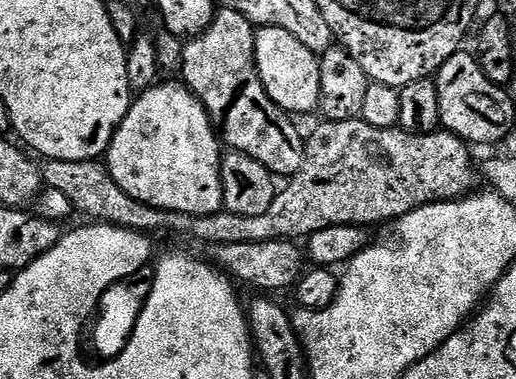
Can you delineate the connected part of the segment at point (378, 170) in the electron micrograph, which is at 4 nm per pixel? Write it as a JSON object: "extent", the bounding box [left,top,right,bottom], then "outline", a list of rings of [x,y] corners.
{"extent":[44,118,476,245],"outline":[[[353,118],[347,122],[328,122],[323,121],[322,126],[318,126],[314,130],[314,135],[309,135],[306,142],[306,163],[302,166],[297,174],[289,179],[290,182],[286,187],[279,189],[274,195],[274,203],[272,208],[268,208],[268,212],[264,212],[255,218],[241,218],[239,214],[232,214],[223,212],[221,214],[181,214],[175,210],[161,210],[155,206],[145,206],[142,202],[136,201],[132,196],[128,196],[128,192],[124,192],[124,188],[120,188],[120,184],[116,184],[116,180],[112,180],[109,169],[101,161],[95,160],[93,162],[56,162],[53,160],[47,161],[44,166],[44,182],[49,189],[62,190],[68,196],[71,207],[75,211],[78,210],[82,214],[87,214],[87,219],[93,220],[98,224],[109,224],[111,226],[125,226],[128,230],[137,230],[139,232],[151,232],[150,230],[175,230],[178,234],[191,234],[194,238],[199,238],[202,242],[207,244],[218,243],[220,245],[230,244],[244,244],[245,242],[258,241],[276,241],[278,239],[291,240],[306,240],[315,230],[322,230],[326,226],[359,226],[365,228],[373,228],[377,222],[390,222],[403,218],[408,212],[412,212],[421,206],[427,206],[433,202],[451,202],[453,198],[465,198],[475,189],[474,174],[476,178],[476,166],[470,163],[471,147],[463,142],[461,138],[456,137],[455,134],[449,132],[435,132],[432,134],[416,134],[410,128],[395,128],[392,130],[385,130],[384,128],[376,128],[372,124],[361,121],[358,118]]]}

